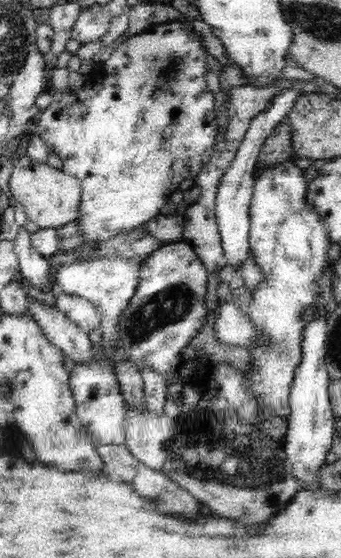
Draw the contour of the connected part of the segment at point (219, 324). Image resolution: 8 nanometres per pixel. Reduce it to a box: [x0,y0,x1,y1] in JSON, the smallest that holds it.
[213,304,259,348]

